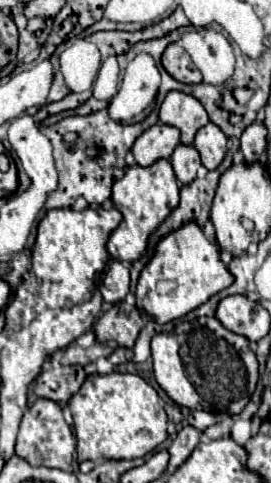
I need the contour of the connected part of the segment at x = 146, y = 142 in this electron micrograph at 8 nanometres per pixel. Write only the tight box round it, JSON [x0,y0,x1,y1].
[133,124,179,166]

